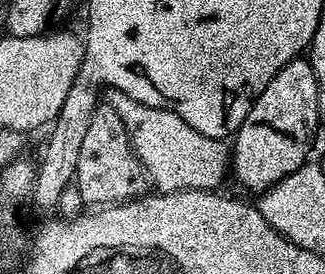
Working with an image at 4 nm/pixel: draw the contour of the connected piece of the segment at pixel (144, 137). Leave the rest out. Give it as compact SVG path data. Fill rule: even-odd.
M105 88L102 96L103 104L118 111L118 119L122 119L122 127L126 127L132 153L140 160L145 178L153 190L177 193L221 188L224 175L230 171L230 145L227 140L202 135L202 131L194 131L194 127L190 127L186 119L174 115L174 111L146 107L146 103L138 103L138 99L130 99L130 95L117 89Z

